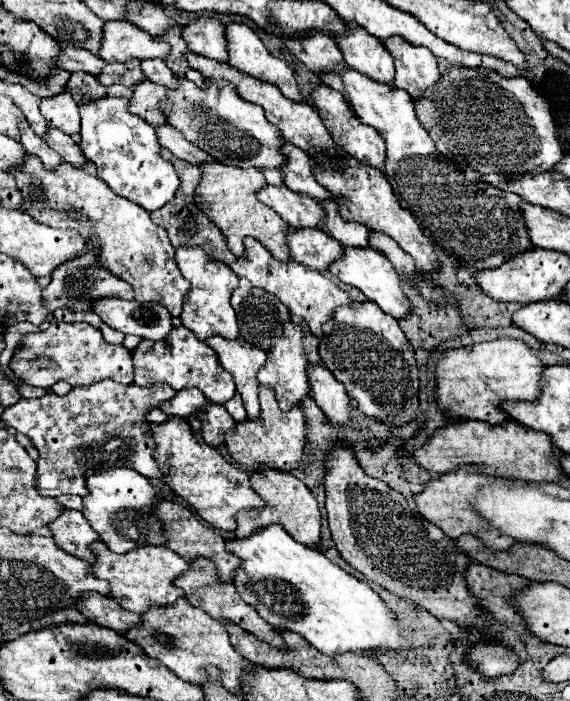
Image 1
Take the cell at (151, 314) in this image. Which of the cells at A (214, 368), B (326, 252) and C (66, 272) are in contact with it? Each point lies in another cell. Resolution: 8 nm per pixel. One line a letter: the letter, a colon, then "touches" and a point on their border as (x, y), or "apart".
A: touches (159, 339)
B: apart
C: touches (112, 297)

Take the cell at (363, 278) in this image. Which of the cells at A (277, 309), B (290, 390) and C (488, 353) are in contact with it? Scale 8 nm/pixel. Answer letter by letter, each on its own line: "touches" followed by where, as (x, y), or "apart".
A: apart
B: apart
C: apart

